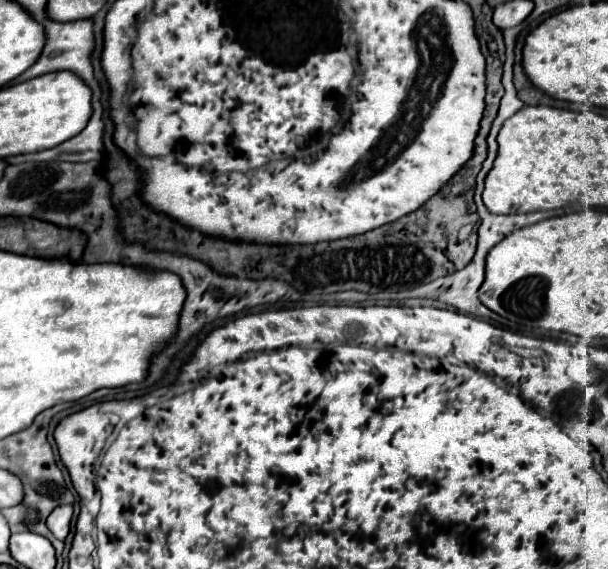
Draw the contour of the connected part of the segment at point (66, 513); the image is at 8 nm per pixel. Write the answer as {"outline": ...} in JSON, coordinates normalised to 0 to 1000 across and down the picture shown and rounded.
{"outline":[[[100,888],[100,891],[94,891],[94,895],[81,905],[77,926],[84,930],[84,937],[87,937],[94,947],[104,947],[104,951],[110,947],[117,905],[120,905],[120,891],[117,891],[117,888]]]}

